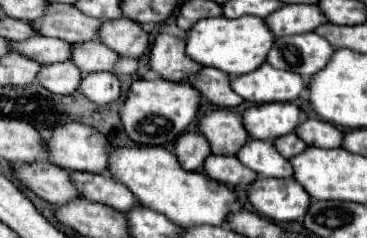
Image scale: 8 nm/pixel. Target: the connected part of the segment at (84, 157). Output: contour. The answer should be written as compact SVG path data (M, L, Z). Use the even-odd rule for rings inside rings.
M68 122L50 128L50 136L46 138L46 150L50 154L50 162L64 170L98 174L106 172L106 150L110 150L110 144L92 126Z

